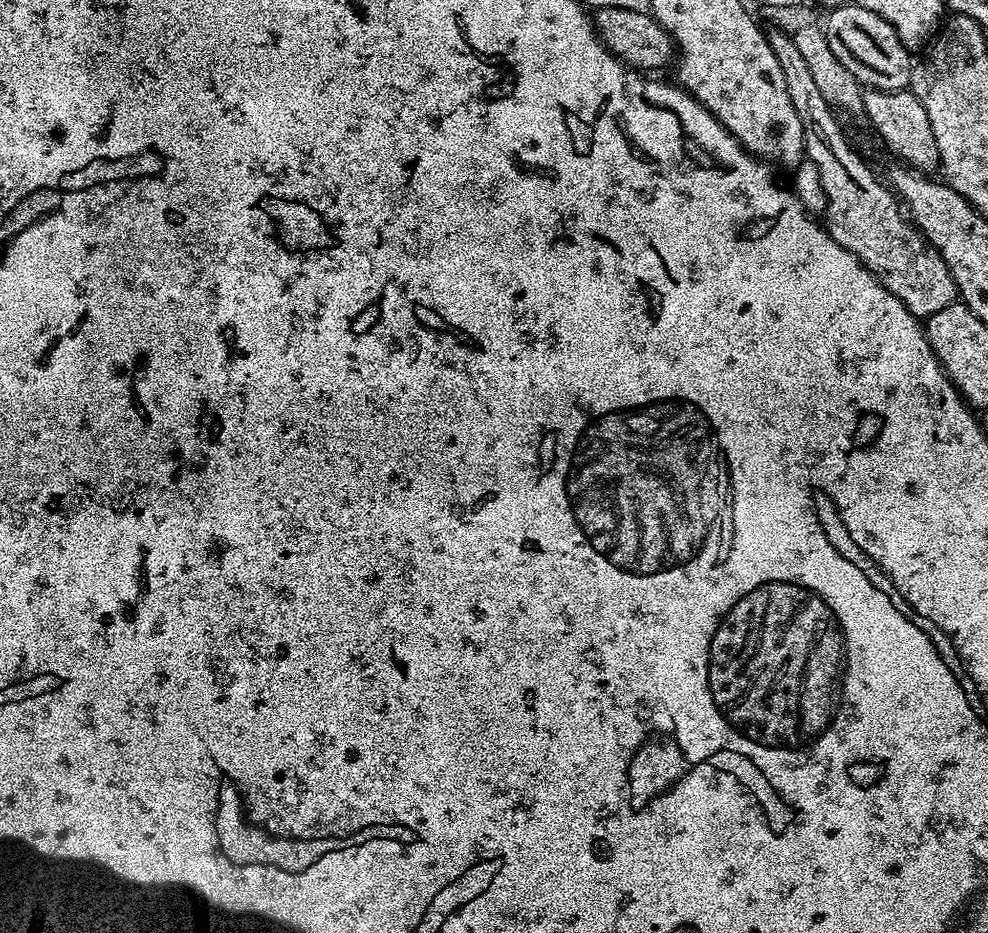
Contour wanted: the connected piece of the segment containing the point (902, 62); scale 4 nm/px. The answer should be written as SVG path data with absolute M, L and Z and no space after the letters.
M846 2L840 8L833 8L827 13L828 24L823 30L828 35L834 58L854 74L862 86L882 92L902 92L912 83L914 56L909 48L898 38L896 28L886 22L874 10L866 10L855 2Z

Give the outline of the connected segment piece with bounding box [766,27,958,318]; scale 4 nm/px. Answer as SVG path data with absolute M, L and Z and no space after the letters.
M768 28L766 35L770 42L770 50L774 50L774 58L778 58L778 66L782 66L782 78L786 82L786 91L790 93L790 102L794 102L794 111L798 114L798 122L802 122L802 138L804 139L804 154L807 163L816 167L816 176L820 179L820 188L824 191L824 204L828 207L828 220L826 227L829 234L842 246L842 250L850 250L910 314L918 318L927 318L938 314L938 310L957 303L958 293L956 283L946 266L946 262L940 256L940 251L927 243L920 234L919 228L912 223L911 219L902 211L897 197L893 194L887 183L882 182L872 173L871 168L864 162L863 158L852 149L850 141L844 137L840 129L837 113L822 98L822 90L818 90L813 76L810 75L810 66L806 58L802 58L798 51L795 35L783 32L780 28Z

